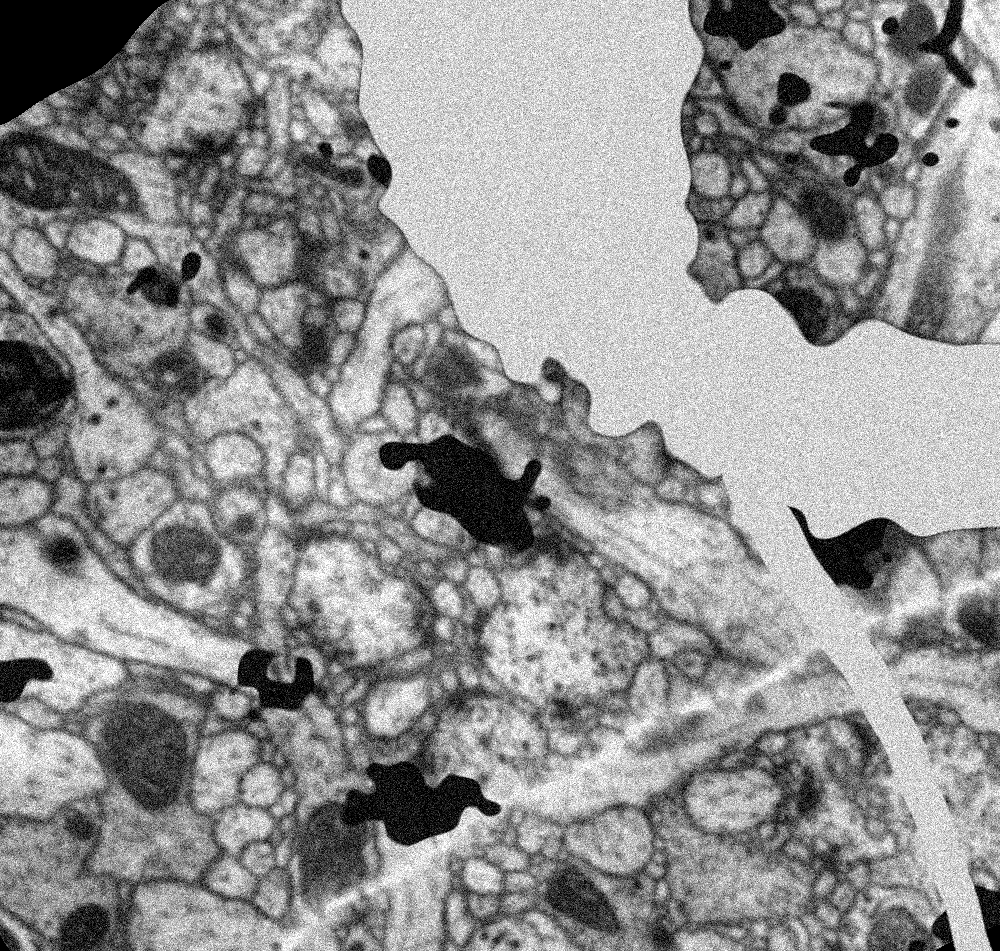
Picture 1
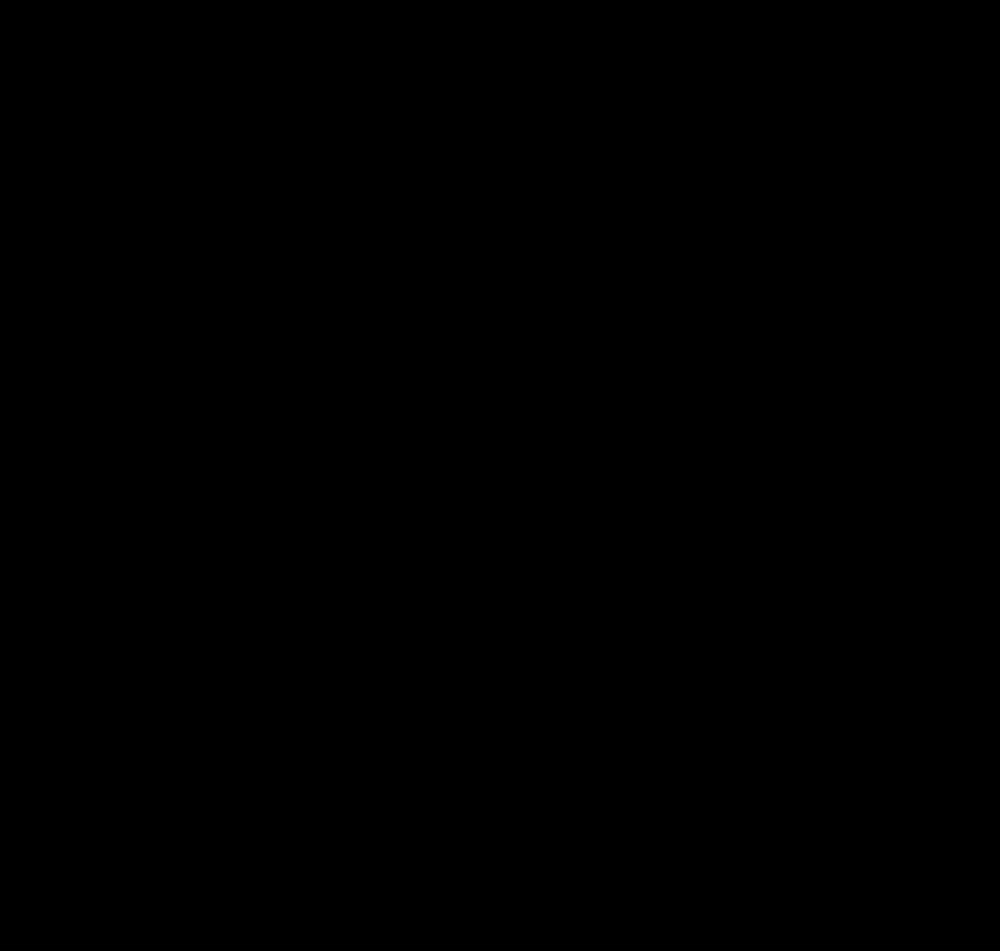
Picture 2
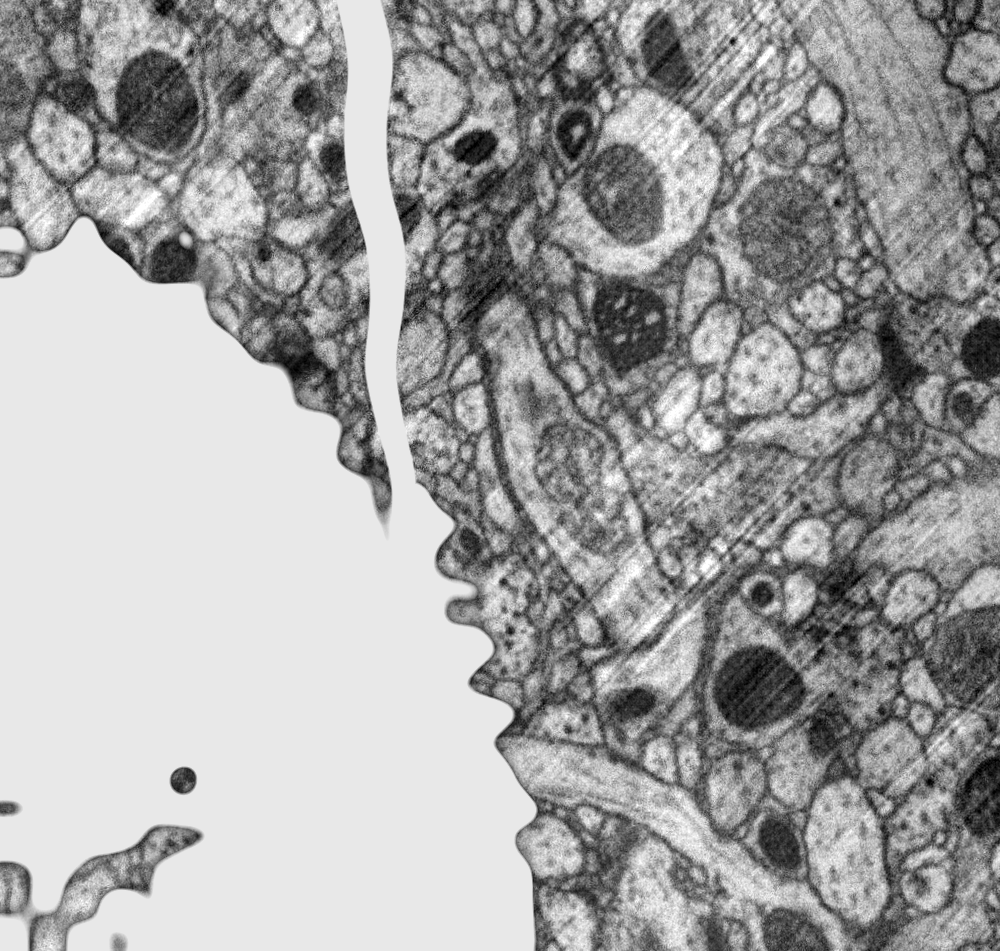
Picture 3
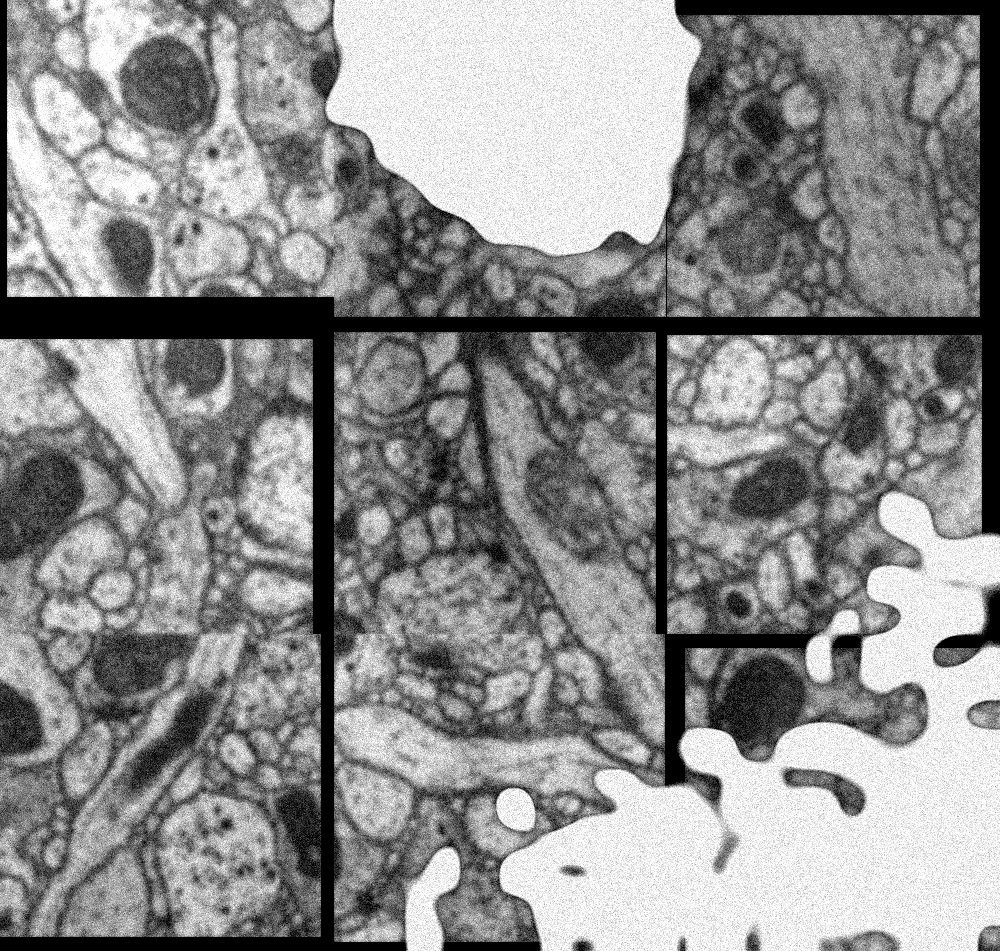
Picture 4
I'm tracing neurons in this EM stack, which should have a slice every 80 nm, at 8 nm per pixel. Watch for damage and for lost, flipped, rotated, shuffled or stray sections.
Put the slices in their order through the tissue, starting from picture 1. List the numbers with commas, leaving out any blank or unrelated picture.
1, 4, 3

